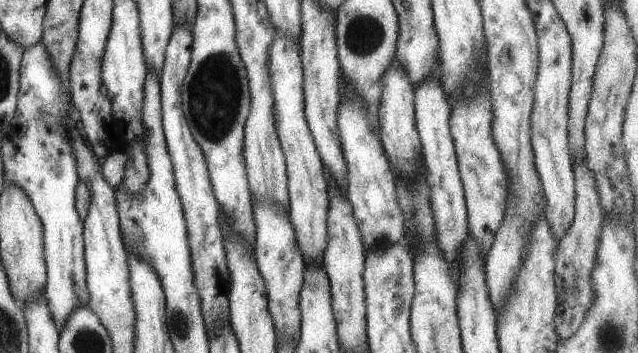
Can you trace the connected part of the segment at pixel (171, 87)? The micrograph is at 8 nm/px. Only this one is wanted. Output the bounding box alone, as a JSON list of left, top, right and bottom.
[159,17,230,332]

